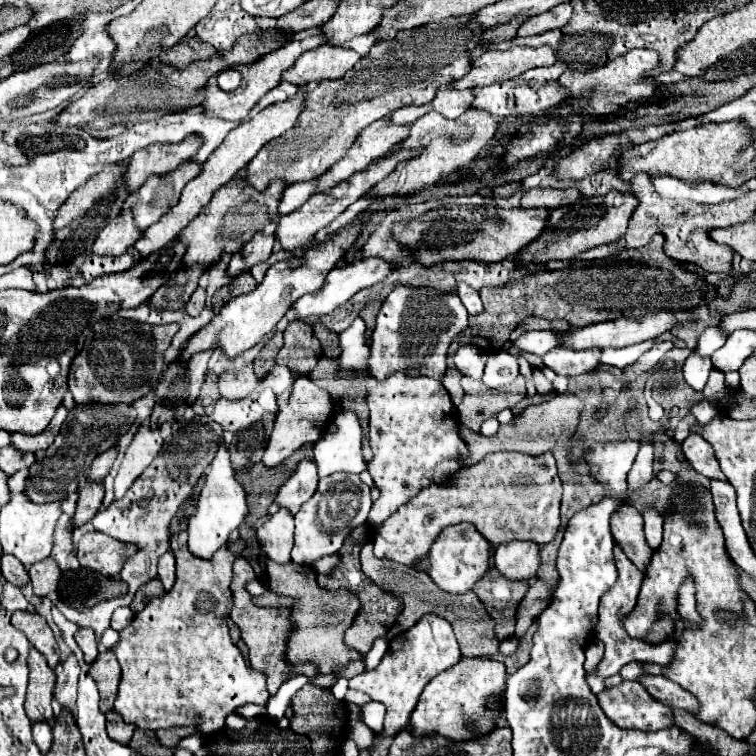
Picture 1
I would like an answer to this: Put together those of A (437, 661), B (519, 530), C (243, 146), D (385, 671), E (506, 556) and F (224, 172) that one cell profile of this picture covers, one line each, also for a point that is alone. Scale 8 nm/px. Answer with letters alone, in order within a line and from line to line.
A D
B
C F
E

